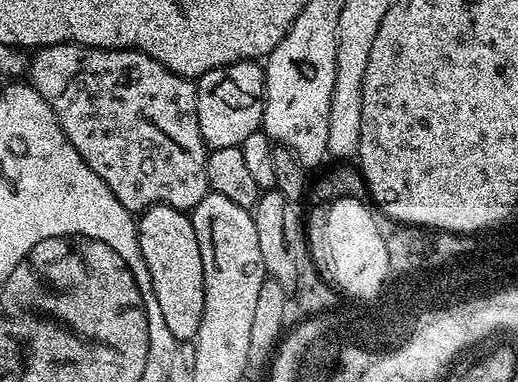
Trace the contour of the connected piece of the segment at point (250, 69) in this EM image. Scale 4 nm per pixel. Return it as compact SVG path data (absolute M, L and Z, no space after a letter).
M259 61L235 62L207 72L196 82L198 128L209 151L240 146L264 120L264 68Z

